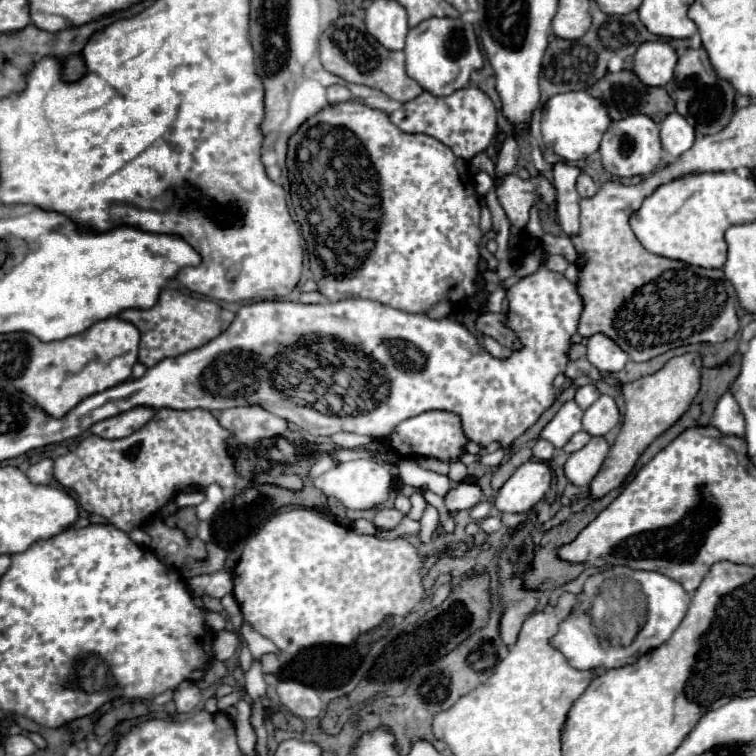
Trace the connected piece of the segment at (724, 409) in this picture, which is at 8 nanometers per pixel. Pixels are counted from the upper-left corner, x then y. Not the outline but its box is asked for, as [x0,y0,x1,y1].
[711,393,745,437]

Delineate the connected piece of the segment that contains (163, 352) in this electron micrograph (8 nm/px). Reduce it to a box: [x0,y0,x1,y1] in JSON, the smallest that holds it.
[117,289,235,367]

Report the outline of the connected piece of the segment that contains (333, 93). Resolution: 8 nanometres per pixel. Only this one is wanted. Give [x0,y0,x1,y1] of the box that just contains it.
[327,85,353,103]

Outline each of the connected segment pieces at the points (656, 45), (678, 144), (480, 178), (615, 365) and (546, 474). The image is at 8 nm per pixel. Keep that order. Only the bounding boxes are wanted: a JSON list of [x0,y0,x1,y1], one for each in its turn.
[[633,41,677,87],[661,113,695,157],[475,173,493,197],[587,333,629,373],[495,461,551,513]]

